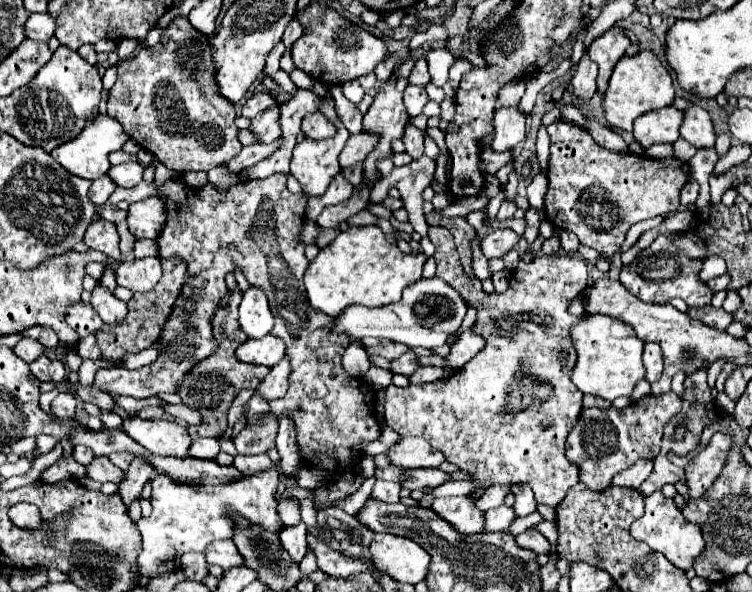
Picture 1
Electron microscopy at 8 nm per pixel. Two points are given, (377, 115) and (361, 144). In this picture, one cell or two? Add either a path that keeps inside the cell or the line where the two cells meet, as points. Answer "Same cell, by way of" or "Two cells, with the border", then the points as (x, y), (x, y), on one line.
Two cells, with the border (363, 131), (367, 135), (371, 135), (372, 138), (376, 138), (375, 146), (371, 149), (370, 153), (367, 153), (363, 164)

